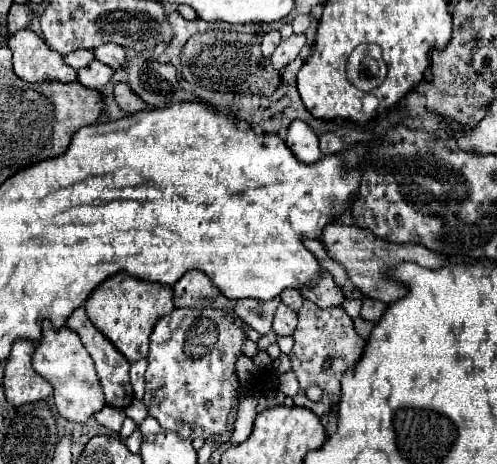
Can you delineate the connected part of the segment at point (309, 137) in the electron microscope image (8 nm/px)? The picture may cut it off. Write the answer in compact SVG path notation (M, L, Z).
M302 120L290 122L286 134L286 146L292 150L296 158L302 158L302 162L316 162L322 158L322 152L318 148L318 136Z

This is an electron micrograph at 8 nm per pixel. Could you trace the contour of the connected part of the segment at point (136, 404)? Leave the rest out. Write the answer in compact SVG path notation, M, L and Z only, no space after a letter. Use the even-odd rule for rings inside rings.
M132 400L132 404L126 408L126 416L130 416L136 424L138 422L142 422L142 418L146 418L148 414L146 414L146 406L142 404L142 400Z

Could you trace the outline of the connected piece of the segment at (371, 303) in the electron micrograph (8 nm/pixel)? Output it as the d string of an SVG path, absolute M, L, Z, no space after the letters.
M366 298L360 316L362 316L364 320L378 322L378 318L382 318L382 314L386 312L386 308L388 308L388 306L386 306L384 302L378 302L378 300L370 300L370 298Z

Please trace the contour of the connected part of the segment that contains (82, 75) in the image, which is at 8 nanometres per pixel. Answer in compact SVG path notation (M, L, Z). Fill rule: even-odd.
M94 60L94 62L90 62L90 66L78 70L78 82L80 82L82 86L86 86L86 88L98 90L98 88L102 88L104 84L110 82L110 78L114 76L114 72L116 72L116 70L110 68L108 64Z

